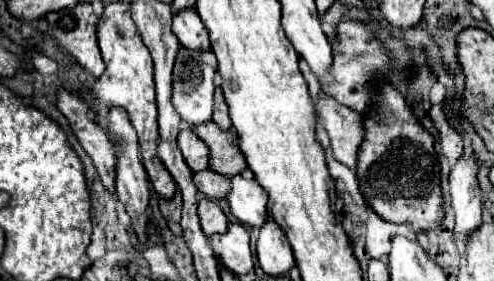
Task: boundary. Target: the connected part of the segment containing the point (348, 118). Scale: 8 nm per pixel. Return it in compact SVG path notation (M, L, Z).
M319 96L315 104L317 104L317 118L319 122L325 124L331 136L333 158L355 170L357 152L365 136L363 116L337 104L333 98L327 100L325 96Z

